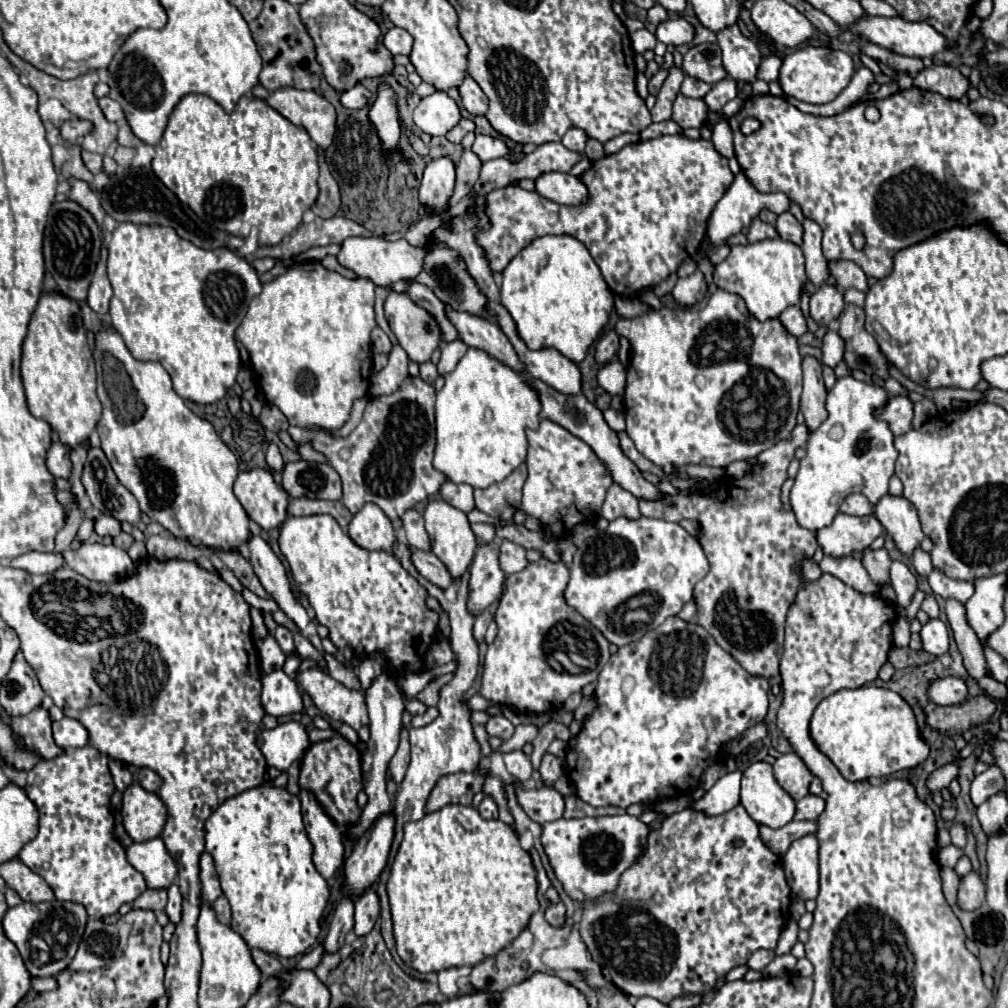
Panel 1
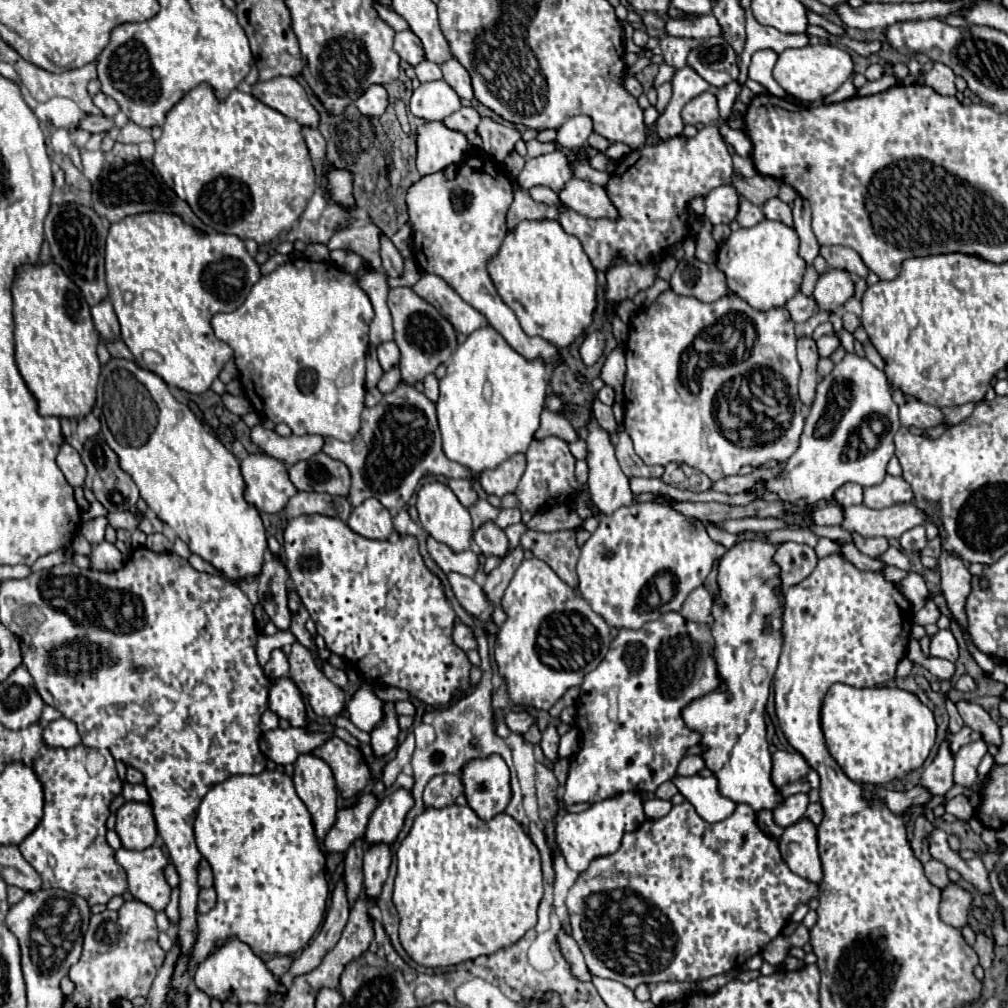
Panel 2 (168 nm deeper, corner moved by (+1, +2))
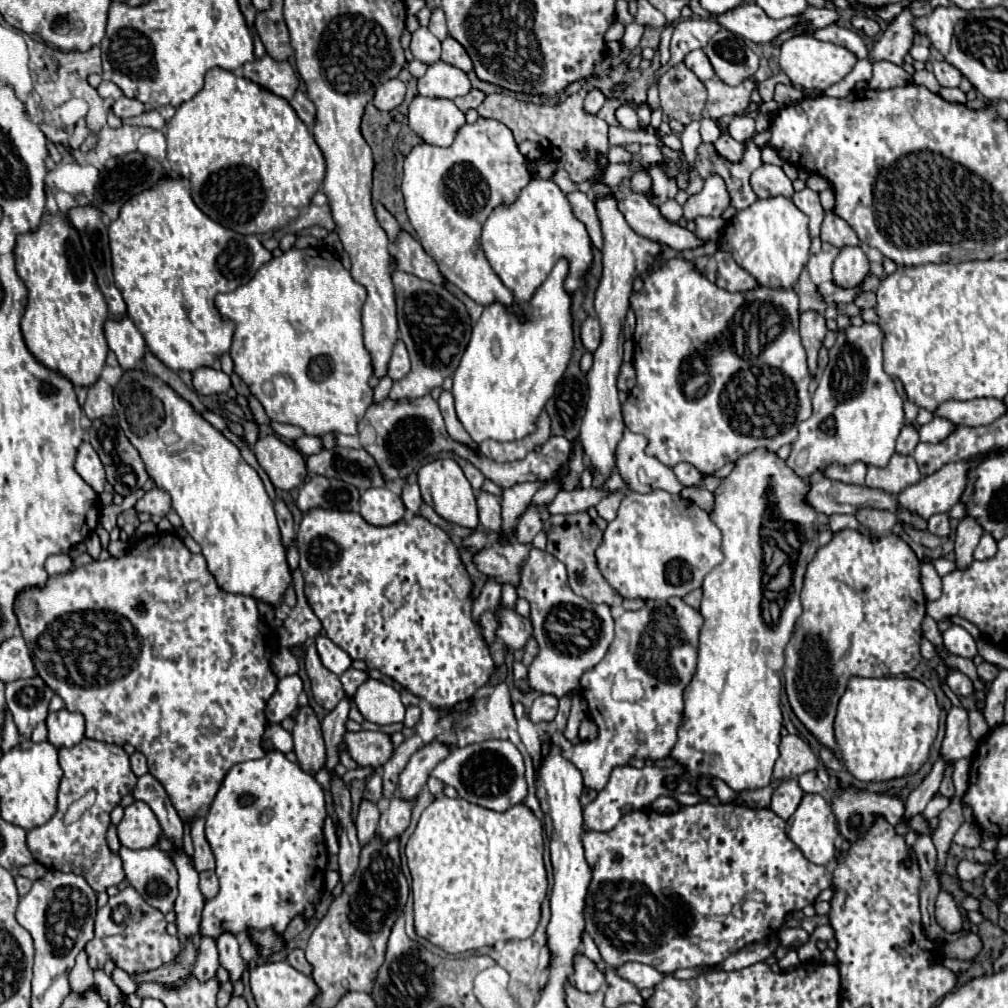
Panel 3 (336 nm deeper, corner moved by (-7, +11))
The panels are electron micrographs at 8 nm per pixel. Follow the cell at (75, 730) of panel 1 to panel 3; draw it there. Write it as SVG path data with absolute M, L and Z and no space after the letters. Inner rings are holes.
M61 709L57 713L49 713L49 743L55 747L73 747L85 737L85 717L81 713L71 713Z

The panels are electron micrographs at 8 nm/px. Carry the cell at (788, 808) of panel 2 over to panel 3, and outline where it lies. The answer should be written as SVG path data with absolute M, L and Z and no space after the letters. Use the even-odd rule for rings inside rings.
M787 779L787 781L783 781L777 789L775 789L775 793L773 793L773 799L771 799L771 809L781 817L781 819L789 819L793 813L795 813L795 809L797 809L797 805L801 803L801 799L803 799L803 789L799 787L799 783L797 783L797 779Z

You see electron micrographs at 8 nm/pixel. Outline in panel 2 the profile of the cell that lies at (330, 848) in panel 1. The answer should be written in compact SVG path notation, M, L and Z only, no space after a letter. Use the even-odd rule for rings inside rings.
M299 754L293 768L295 790L311 812L317 838L323 844L337 814L337 786L333 772L327 762L315 754Z

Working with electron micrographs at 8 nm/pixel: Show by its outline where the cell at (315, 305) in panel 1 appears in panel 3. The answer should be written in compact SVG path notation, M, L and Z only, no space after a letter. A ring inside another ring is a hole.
M325 247L289 249L263 265L247 285L241 285L241 289L215 297L219 315L225 321L235 323L229 351L235 373L261 401L269 419L293 423L307 435L325 435L331 431L345 435L357 433L359 421L373 403L373 389L369 387L373 363L361 331L365 297L365 287L355 283L341 261Z

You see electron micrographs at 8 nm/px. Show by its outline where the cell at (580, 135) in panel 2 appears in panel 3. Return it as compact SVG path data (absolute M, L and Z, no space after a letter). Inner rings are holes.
M591 89L585 97L585 111L591 115L597 115L605 103L605 95L599 89Z

